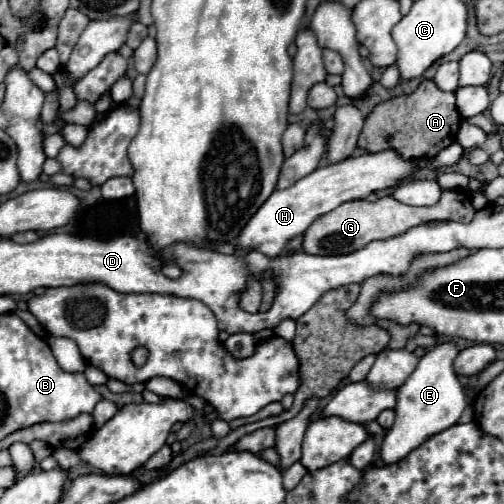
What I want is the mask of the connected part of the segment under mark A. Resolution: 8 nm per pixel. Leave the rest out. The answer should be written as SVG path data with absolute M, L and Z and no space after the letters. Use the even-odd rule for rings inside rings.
M423 79L413 93L393 97L371 111L359 135L359 147L369 153L393 149L401 155L401 159L433 159L439 151L455 143L459 123L461 115L455 107L455 93L441 91L433 81ZM395 123L397 131L409 139L395 139Z

